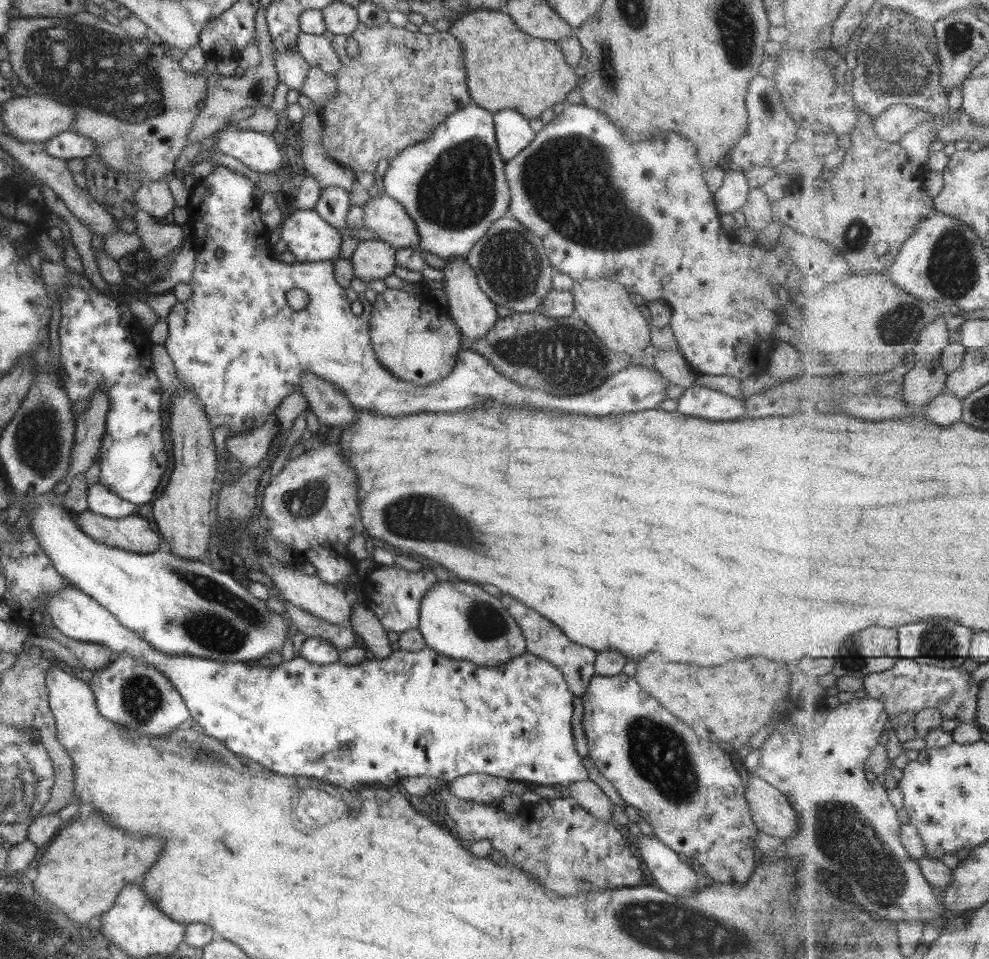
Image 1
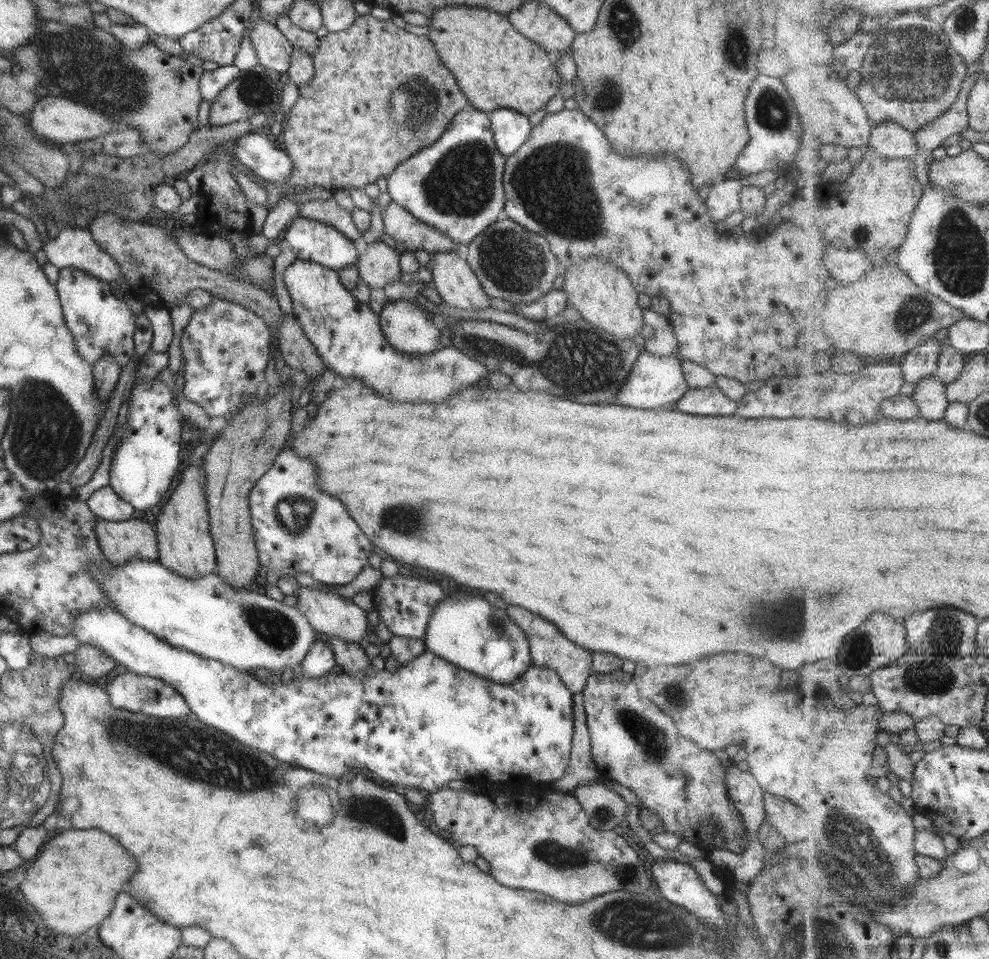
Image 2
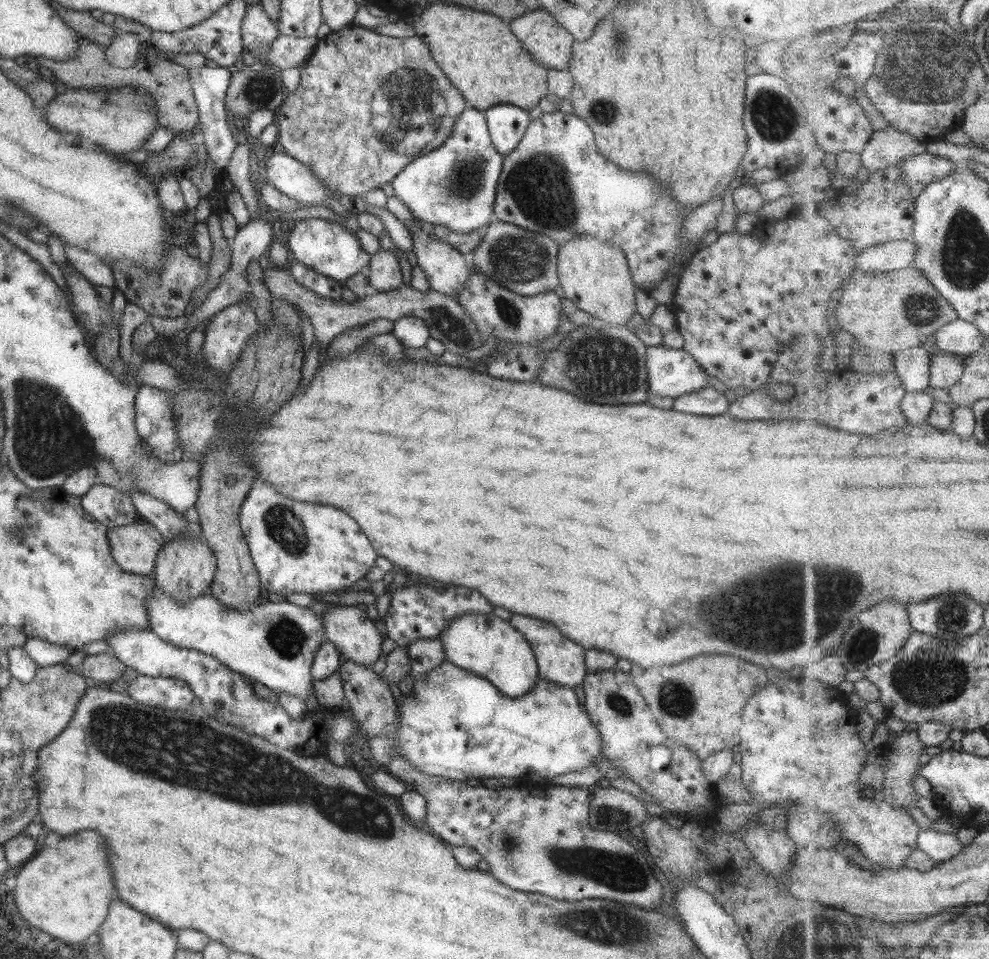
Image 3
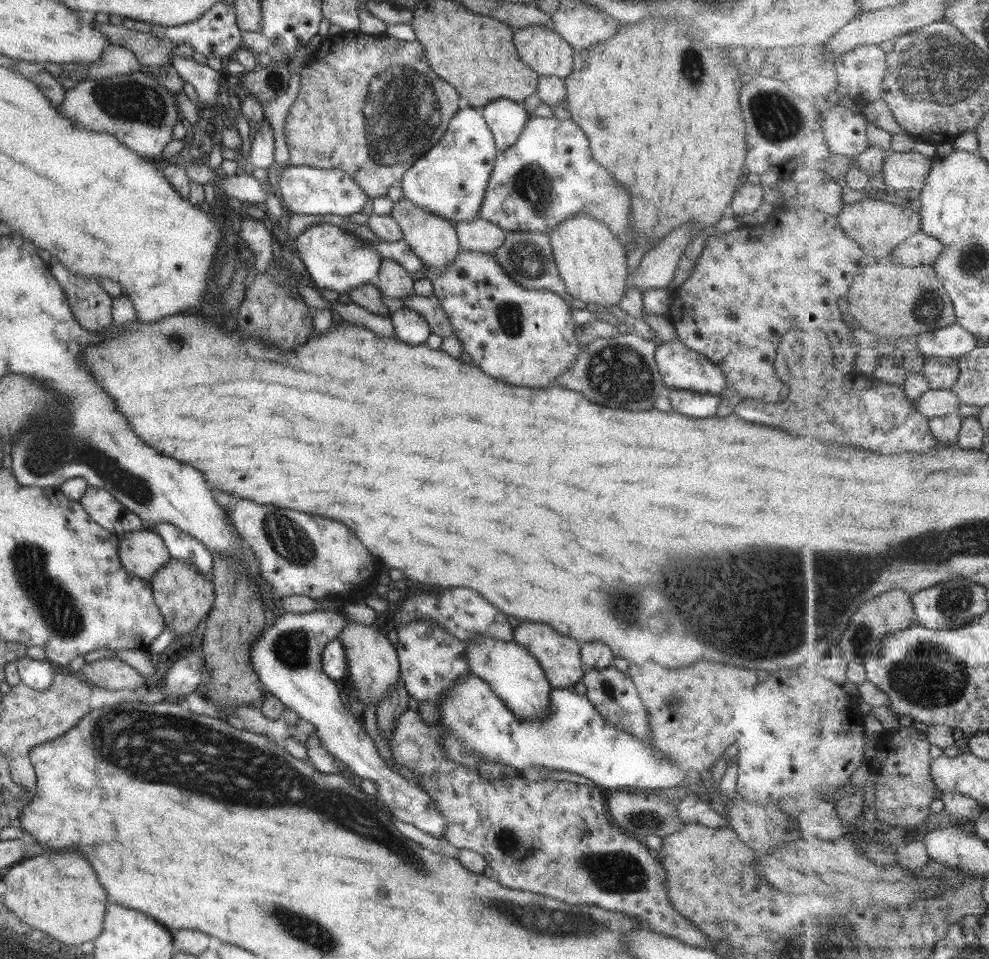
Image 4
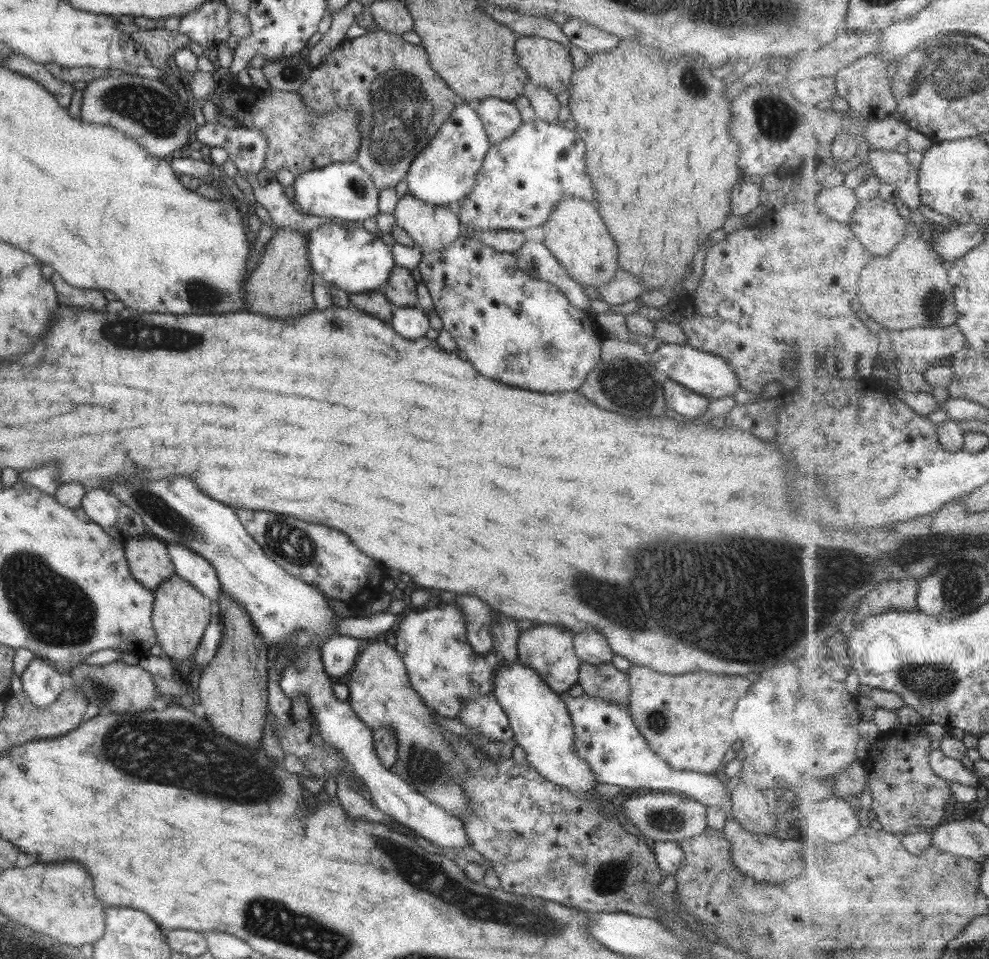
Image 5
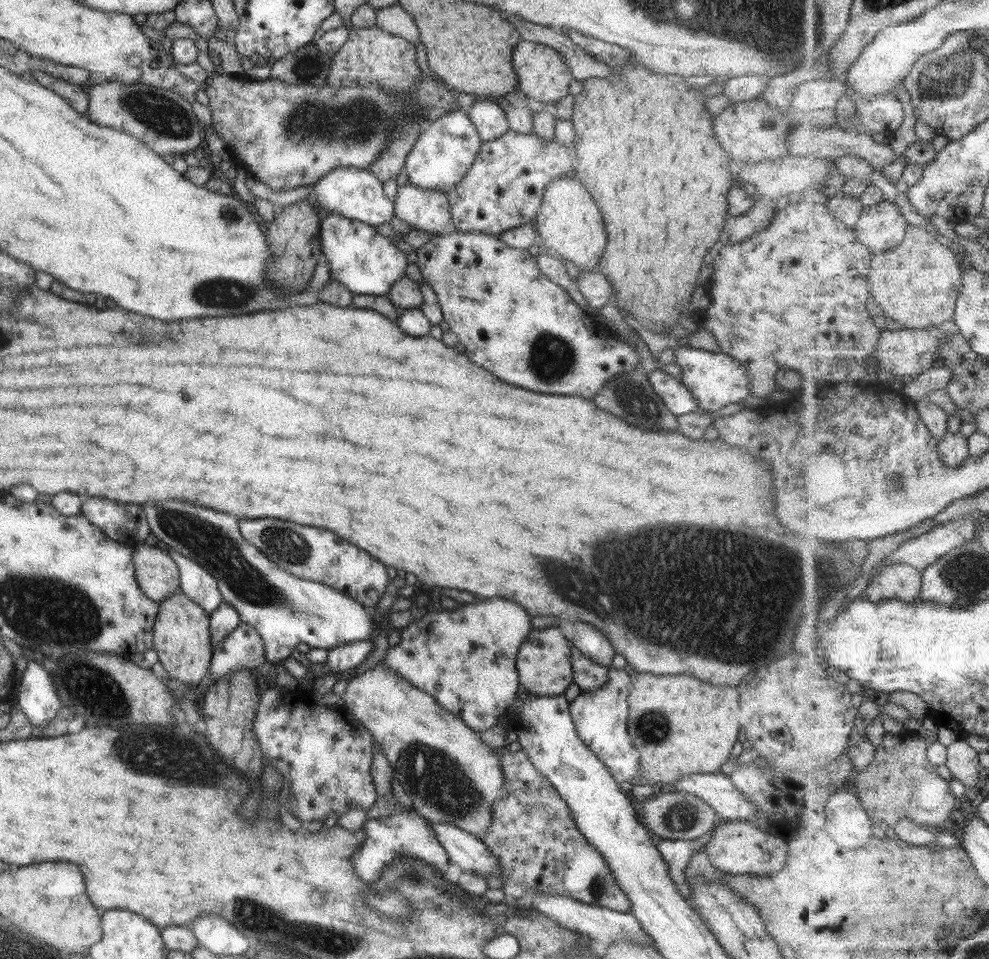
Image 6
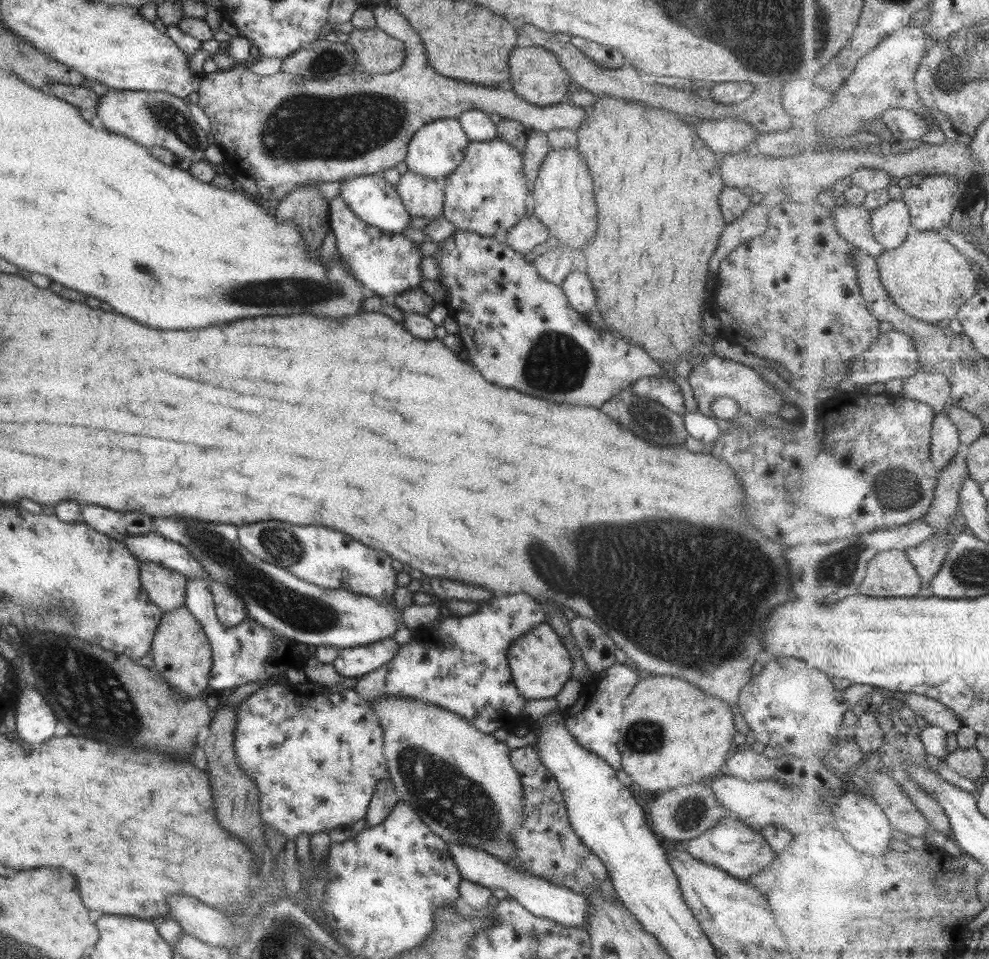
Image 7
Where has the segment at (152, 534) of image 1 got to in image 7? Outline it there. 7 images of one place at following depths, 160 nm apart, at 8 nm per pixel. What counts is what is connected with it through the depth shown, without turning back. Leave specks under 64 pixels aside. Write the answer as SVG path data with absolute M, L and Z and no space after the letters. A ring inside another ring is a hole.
M151 561L139 562L141 588L161 612L183 606L186 579L182 574Z

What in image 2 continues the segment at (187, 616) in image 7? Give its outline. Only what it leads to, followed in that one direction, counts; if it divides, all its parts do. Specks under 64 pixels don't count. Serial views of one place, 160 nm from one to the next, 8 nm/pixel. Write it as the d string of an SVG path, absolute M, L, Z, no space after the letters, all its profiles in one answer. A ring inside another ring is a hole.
M202 449L187 452L187 466L179 476L179 483L173 489L161 512L155 517L158 560L165 568L182 577L200 577L211 573L216 566L213 539L208 526L206 496L204 493L205 473L199 457Z

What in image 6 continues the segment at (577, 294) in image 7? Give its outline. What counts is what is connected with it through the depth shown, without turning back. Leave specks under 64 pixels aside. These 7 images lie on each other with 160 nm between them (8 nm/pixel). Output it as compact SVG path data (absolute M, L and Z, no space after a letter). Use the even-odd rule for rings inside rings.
M589 271L579 272L575 286L581 292L584 301L587 301L587 304L593 310L598 310L605 306L611 300L611 296L614 296L614 292L611 292L611 284L598 271L591 273Z

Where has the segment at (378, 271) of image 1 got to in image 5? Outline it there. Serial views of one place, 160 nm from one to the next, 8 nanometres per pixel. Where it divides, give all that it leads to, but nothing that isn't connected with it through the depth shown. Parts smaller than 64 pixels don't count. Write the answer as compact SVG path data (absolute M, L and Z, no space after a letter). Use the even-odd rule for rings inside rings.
M394 266L381 292L393 307L416 307L416 283L409 271Z

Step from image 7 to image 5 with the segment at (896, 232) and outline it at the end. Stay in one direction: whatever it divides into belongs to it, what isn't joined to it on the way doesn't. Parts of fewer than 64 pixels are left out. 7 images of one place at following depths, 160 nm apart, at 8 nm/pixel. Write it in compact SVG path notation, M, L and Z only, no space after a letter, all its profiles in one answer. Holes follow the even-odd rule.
M880 197L860 200L849 223L874 256L891 254L908 233L908 220L899 214L895 203Z

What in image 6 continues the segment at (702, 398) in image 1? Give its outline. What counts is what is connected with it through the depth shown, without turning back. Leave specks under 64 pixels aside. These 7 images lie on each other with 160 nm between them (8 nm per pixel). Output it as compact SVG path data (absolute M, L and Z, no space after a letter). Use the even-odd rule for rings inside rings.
M656 368L648 374L648 381L653 392L664 402L667 410L679 416L699 410L698 402L689 393L681 381Z

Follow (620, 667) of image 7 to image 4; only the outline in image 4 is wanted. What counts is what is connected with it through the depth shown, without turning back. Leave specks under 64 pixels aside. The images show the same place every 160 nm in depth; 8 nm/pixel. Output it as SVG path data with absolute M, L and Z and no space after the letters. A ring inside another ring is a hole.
M471 673L464 674L458 679L454 680L454 683L451 686L448 686L436 700L436 707L439 712L439 719L437 720L438 725L435 725L434 730L438 730L437 737L441 739L441 747L445 749L445 755L449 761L455 761L457 765L461 767L471 767L471 769L477 770L481 763L493 763L493 768L496 768L496 765L501 763L505 766L510 766L516 769L518 772L525 770L531 767L541 767L543 769L548 769L549 771L563 771L579 776L584 776L593 782L598 788L637 788L643 789L645 791L653 792L653 790L661 790L664 788L671 788L672 786L683 785L683 782L687 777L690 777L690 773L680 766L674 765L669 762L667 759L662 758L657 752L654 752L654 748L650 744L645 744L645 740L639 741L635 739L633 735L629 733L623 733L617 731L615 726L610 722L603 720L603 717L593 708L593 705L587 700L585 694L578 695L573 688L560 688L560 689L551 689L548 692L548 711L544 716L544 719L538 721L537 719L519 719L505 706L502 704L501 700L497 698L493 691L489 688L489 685L480 678L473 676Z

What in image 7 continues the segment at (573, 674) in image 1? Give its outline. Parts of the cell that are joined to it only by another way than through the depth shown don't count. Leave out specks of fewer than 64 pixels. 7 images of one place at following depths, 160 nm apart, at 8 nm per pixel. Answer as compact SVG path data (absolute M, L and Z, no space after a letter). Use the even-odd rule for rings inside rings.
M543 622L514 640L508 648L507 662L518 693L525 700L541 700L555 696L570 679L572 667L569 653L557 633Z

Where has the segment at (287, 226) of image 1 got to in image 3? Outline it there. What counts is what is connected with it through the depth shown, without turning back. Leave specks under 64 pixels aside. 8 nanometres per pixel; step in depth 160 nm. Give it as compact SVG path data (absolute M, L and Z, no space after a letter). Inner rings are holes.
M319 218L297 219L289 231L285 246L290 258L297 260L311 272L327 276L342 285L349 276L355 276L369 262L370 257L363 252L354 233L335 221Z

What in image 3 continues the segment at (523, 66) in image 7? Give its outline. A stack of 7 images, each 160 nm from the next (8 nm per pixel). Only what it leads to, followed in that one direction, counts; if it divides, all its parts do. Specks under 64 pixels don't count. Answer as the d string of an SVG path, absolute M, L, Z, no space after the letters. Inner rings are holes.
M527 10L508 23L523 50L540 65L547 70L567 68L574 38L548 12Z

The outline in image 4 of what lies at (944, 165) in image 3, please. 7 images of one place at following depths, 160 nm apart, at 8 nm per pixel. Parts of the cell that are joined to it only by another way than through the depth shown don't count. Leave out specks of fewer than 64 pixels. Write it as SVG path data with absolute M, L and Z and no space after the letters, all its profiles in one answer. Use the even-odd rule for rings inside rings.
M914 150L904 153L891 151L885 159L883 170L879 173L883 178L880 186L892 187L897 197L907 201L920 198L921 191L926 186L932 166L934 166L933 158L925 156L925 154L920 154Z

